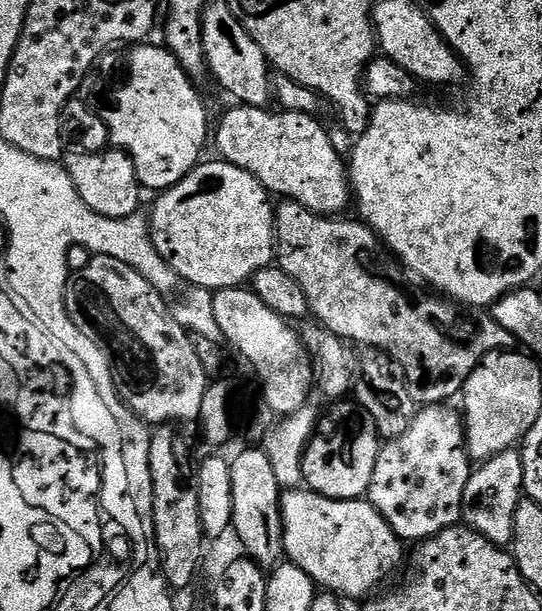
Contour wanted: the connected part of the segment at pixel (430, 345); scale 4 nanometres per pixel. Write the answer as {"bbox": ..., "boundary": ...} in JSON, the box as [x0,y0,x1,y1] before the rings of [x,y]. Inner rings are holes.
{"bbox":[276,201,515,405],"boundary":[[[293,201],[279,202],[276,207],[277,262],[300,281],[313,318],[318,318],[315,320],[323,328],[343,341],[354,345],[363,343],[363,348],[382,351],[393,361],[406,383],[408,397],[412,397],[416,405],[442,405],[453,395],[454,398],[461,396],[468,377],[489,351],[508,351],[515,346],[512,333],[496,322],[489,310],[467,307],[426,289],[409,291],[402,287],[403,272],[378,234],[357,218],[346,218],[317,215]]]}

